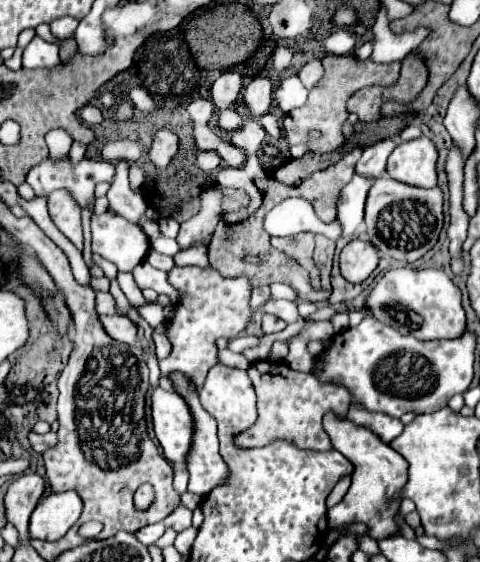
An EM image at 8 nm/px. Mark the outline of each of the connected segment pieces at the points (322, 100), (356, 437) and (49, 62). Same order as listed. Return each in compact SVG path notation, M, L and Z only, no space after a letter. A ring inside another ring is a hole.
M325 55L321 61L323 61L325 73L323 73L321 81L309 91L307 105L289 111L287 117L285 117L285 127L299 127L297 137L287 137L289 145L307 143L309 141L309 131L325 131L327 133L327 131L333 131L333 129L341 129L343 121L347 119L347 113L345 113L347 99L355 91L359 91L367 85L381 85L381 87L393 85L399 79L399 69L401 69L399 63L395 63L395 65L375 65L371 59L357 61L349 55Z
M333 413L325 415L323 427L327 435L331 437L331 445L343 453L355 467L351 475L351 487L343 501L327 511L327 521L329 527L339 527L345 523L363 523L367 525L367 535L373 537L375 541L381 541L385 537L393 537L399 533L399 525L395 521L399 513L401 499L397 493L403 489L407 483L407 461L397 455L387 443L383 443L377 435L373 435L369 429L357 427L347 419L337 421Z
M39 35L23 51L23 67L25 69L39 69L39 67L55 67L59 63L59 47L41 39Z

